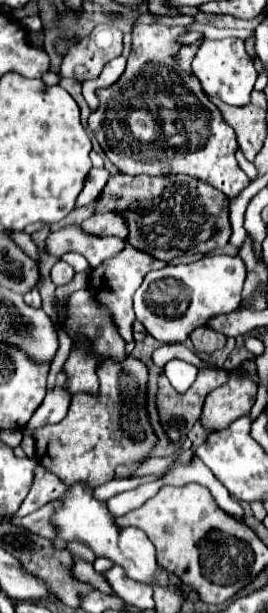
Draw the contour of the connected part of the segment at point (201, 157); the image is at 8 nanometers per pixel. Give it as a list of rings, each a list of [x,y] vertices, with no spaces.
[[[136,26],[132,30],[134,42],[128,56],[128,66],[116,84],[96,90],[100,106],[90,114],[88,126],[112,164],[124,174],[190,174],[222,190],[228,198],[236,198],[250,184],[250,178],[238,166],[234,130],[224,122],[220,110],[204,94],[200,82],[184,72],[176,62],[176,54],[182,48],[178,36],[186,32],[186,26]]]

